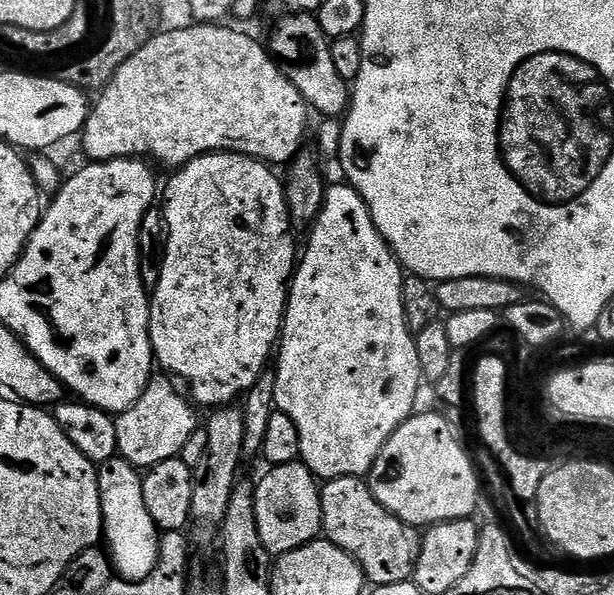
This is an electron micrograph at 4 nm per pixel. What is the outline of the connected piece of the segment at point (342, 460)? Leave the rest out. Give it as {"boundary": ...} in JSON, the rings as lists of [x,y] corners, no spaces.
{"boundary":[[[341,184],[341,186],[329,185],[324,191],[324,207],[320,209],[320,214],[316,217],[315,222],[310,227],[312,239],[308,242],[308,247],[303,247],[302,257],[299,259],[298,265],[292,275],[290,289],[288,292],[288,306],[284,310],[284,328],[280,332],[280,341],[278,343],[278,358],[280,354],[280,363],[274,366],[274,373],[276,376],[276,405],[275,409],[281,410],[286,416],[290,416],[290,420],[294,420],[294,428],[298,428],[298,440],[300,441],[300,457],[299,461],[303,462],[317,479],[331,480],[334,478],[359,478],[367,475],[368,471],[372,469],[374,460],[378,460],[378,456],[382,452],[382,448],[386,444],[386,440],[390,440],[390,436],[394,436],[394,432],[398,429],[407,418],[412,417],[414,411],[417,409],[416,397],[420,394],[420,386],[422,387],[422,379],[420,377],[420,365],[418,364],[418,348],[416,347],[416,339],[411,330],[408,328],[408,321],[406,320],[406,312],[402,304],[402,284],[406,277],[406,271],[401,266],[400,261],[396,259],[392,249],[386,244],[386,240],[378,232],[378,228],[374,224],[374,220],[370,216],[370,208],[366,208],[366,200],[362,200],[362,196],[358,191],[350,185]]]}

